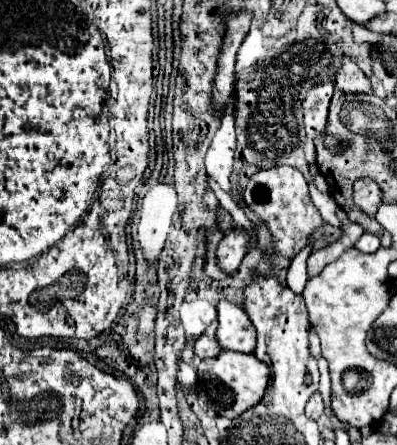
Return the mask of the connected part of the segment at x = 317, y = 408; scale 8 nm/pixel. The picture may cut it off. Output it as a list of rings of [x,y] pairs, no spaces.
[[[315,393],[307,403],[307,415],[311,419],[319,419],[323,415],[323,411],[325,411],[325,405],[323,405],[323,399],[321,399],[321,393]]]

